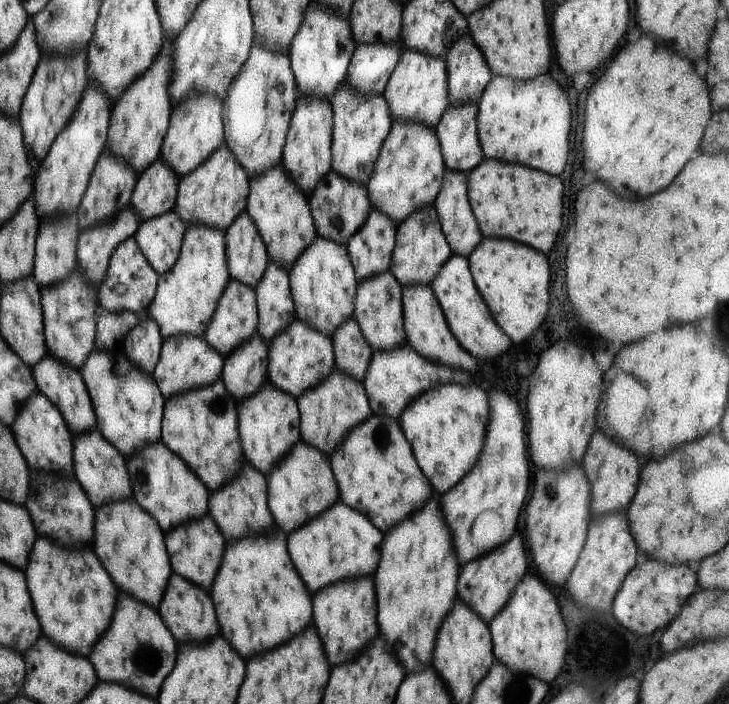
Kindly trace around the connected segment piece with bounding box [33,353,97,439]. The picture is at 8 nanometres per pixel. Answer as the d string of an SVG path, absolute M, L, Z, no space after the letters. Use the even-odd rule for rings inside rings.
M46 353L46 356L34 366L33 377L38 391L46 394L54 402L54 406L62 412L62 416L64 416L64 420L68 424L68 430L70 430L70 434L74 439L81 437L84 432L97 430L96 416L90 395L86 390L86 384L84 384L84 379L79 370L60 362L60 360L56 360L54 356L48 356L48 353Z

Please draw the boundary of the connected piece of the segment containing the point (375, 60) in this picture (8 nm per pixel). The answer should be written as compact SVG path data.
M382 42L375 45L357 44L345 79L352 84L352 88L360 90L362 94L382 94L403 49L401 42L396 45L382 44Z

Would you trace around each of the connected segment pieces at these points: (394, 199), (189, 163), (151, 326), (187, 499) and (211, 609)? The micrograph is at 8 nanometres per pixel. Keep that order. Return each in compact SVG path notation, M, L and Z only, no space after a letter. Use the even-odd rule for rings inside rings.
M393 120L390 134L386 136L376 166L368 180L368 198L371 208L388 214L400 226L414 210L435 204L442 190L445 171L444 157L436 129L414 120Z
M196 94L178 102L170 113L170 124L161 146L160 160L164 160L181 179L208 160L208 156L225 142L223 102L214 94Z
M144 316L140 324L132 328L123 340L122 352L130 364L142 372L153 374L160 358L162 340L164 338L158 324L152 318L146 319Z
M162 439L144 444L125 458L125 462L132 482L133 497L146 512L154 516L165 534L178 524L190 522L194 518L200 520L204 514L209 513L209 494L204 482L186 466L186 462L180 456L176 456L162 442Z
M176 572L170 574L168 578L168 586L164 590L164 596L162 596L162 602L158 604L157 611L180 644L194 644L194 642L200 644L210 640L210 636L221 634L211 592L186 580Z

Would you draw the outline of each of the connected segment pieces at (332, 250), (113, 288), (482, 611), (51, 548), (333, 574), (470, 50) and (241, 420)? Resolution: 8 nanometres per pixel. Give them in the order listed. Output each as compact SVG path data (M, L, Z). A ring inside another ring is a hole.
M316 235L314 242L294 262L289 281L295 302L295 317L304 320L312 328L332 336L342 322L354 316L357 280L347 244L338 244L332 238Z
M132 235L112 251L106 276L98 291L99 306L106 308L108 312L127 310L133 313L143 313L149 308L155 297L158 281L159 274L156 274L154 267L150 266L148 260L144 258L144 254L140 252L140 248L136 244L136 238Z
M521 529L514 532L514 536L502 544L500 548L488 551L486 556L470 560L460 569L458 576L458 592L456 596L464 600L486 624L494 620L494 616L508 604L512 590L528 572L528 555L524 546L524 537Z
M37 536L34 546L32 546L32 552L28 554L25 575L43 635L53 643L57 643L58 648L89 658L94 644L100 640L100 636L108 630L108 626L112 622L119 591L92 545L80 546L80 548L72 550L72 548L64 548L64 546L56 544L50 536Z
M338 499L328 510L308 520L302 528L287 534L287 538L294 566L298 568L306 586L316 592L338 580L352 578L352 574L372 574L380 560L384 535L362 512Z
M467 32L460 36L446 54L448 106L458 102L478 102L490 82L490 68L482 50Z
M266 382L256 394L235 403L238 412L238 434L244 450L245 461L258 468L264 476L276 462L290 452L290 448L300 442L300 413L298 401L292 394L274 388Z

